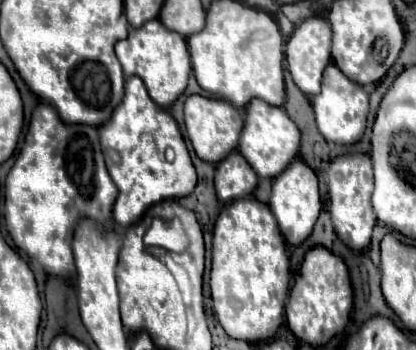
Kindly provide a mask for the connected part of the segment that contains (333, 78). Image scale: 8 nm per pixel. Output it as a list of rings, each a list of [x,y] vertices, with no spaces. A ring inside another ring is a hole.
[[[331,62],[323,72],[323,88],[317,96],[311,98],[311,102],[313,102],[313,110],[315,110],[315,118],[317,118],[317,128],[319,128],[319,132],[323,134],[323,138],[327,142],[355,144],[357,140],[361,140],[361,136],[365,132],[367,112],[369,112],[367,86],[349,80],[337,68],[337,64]]]

